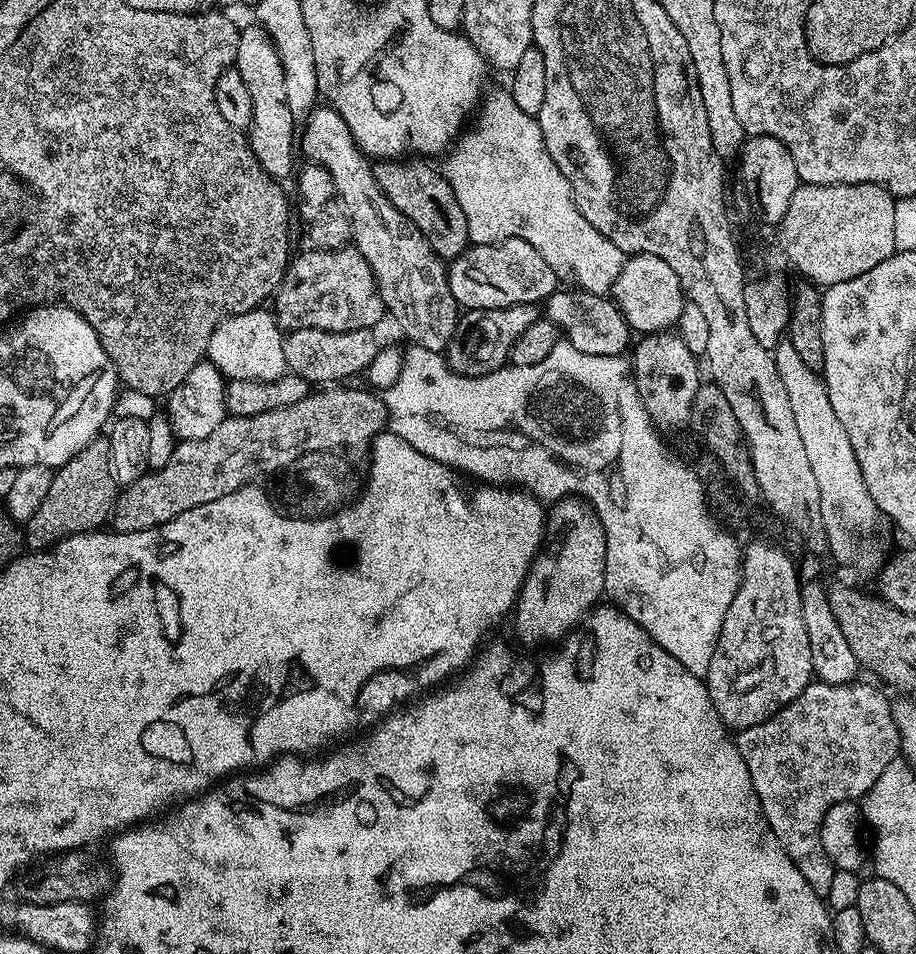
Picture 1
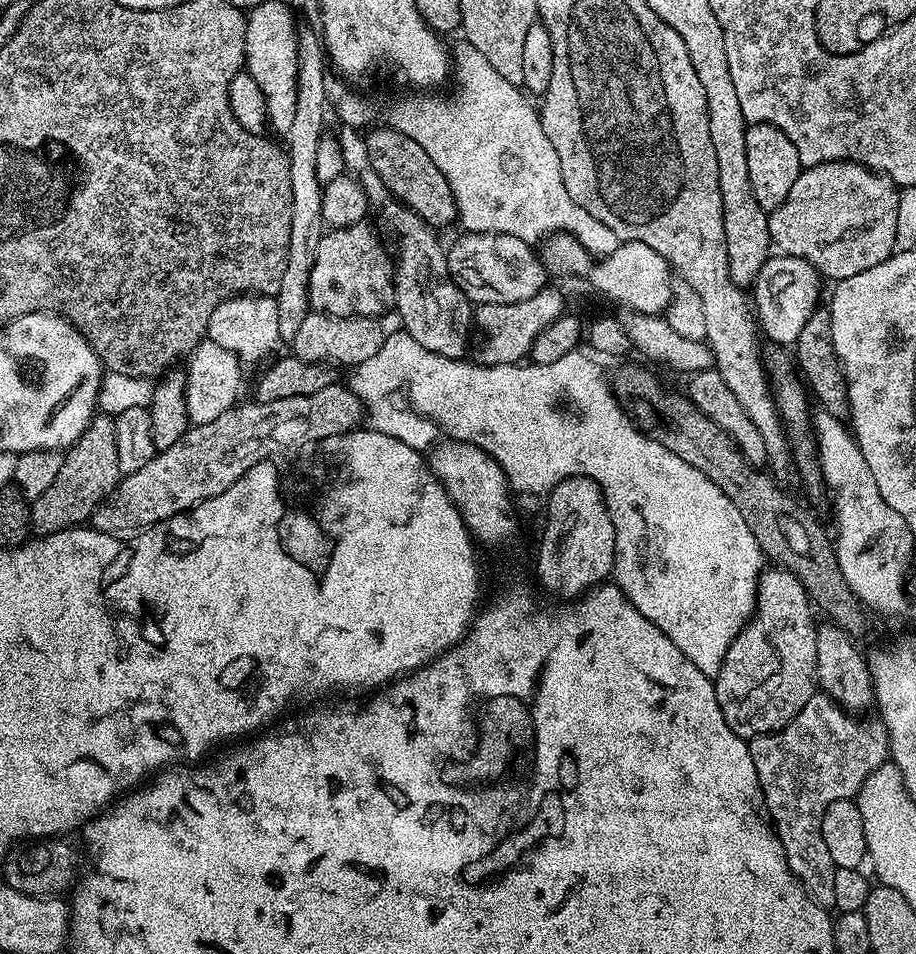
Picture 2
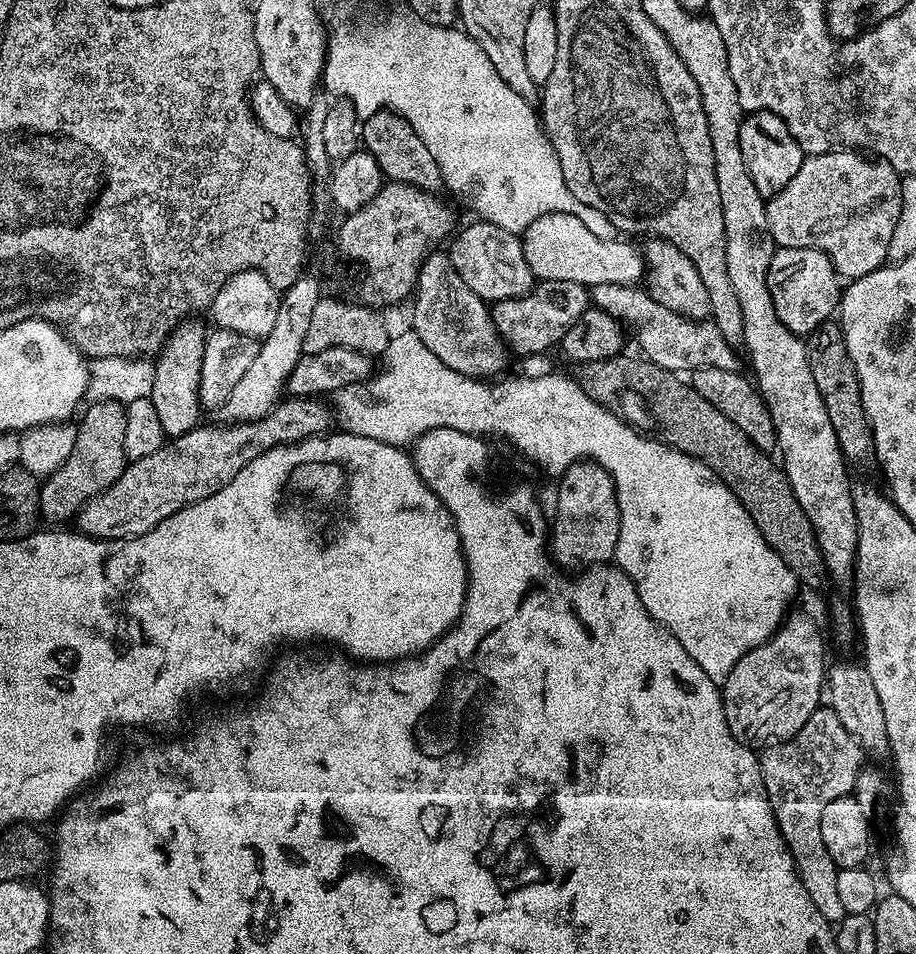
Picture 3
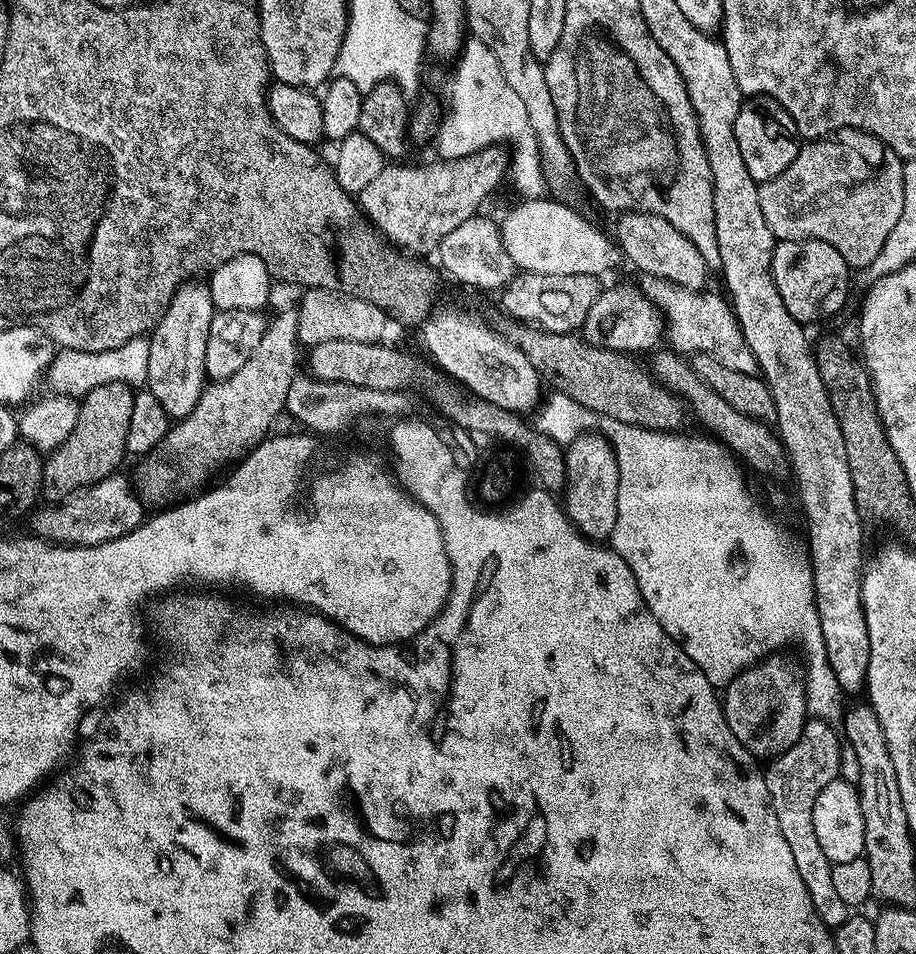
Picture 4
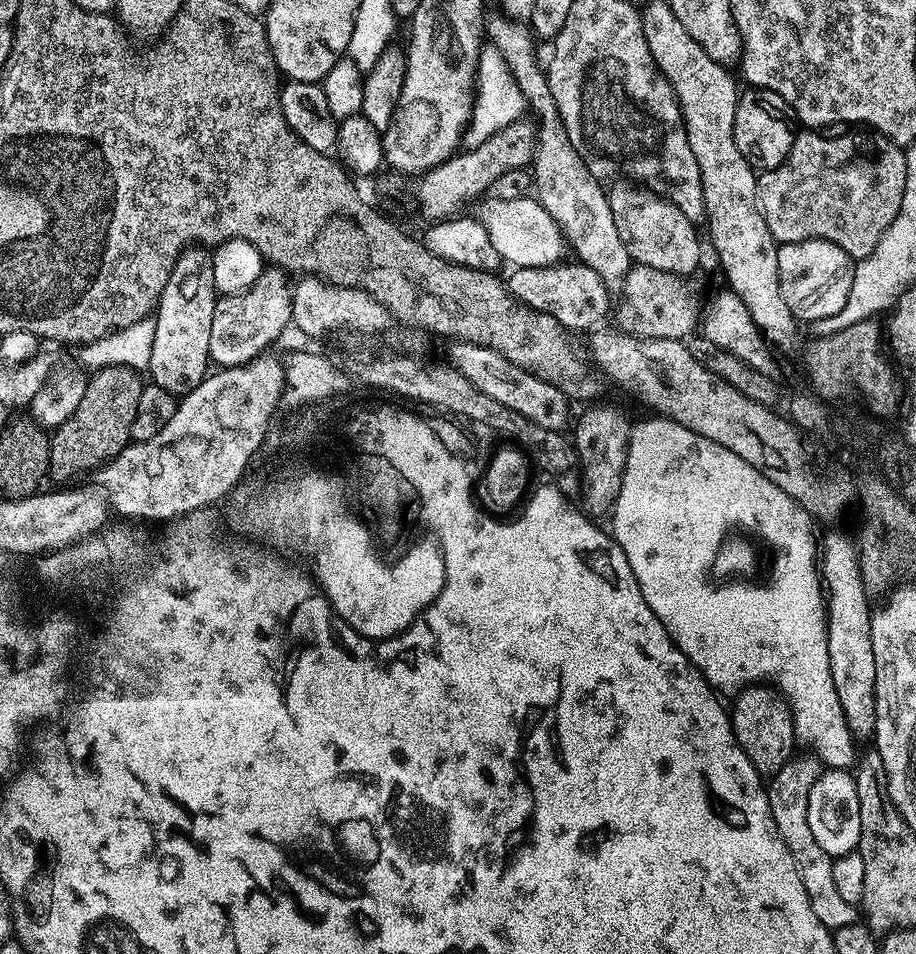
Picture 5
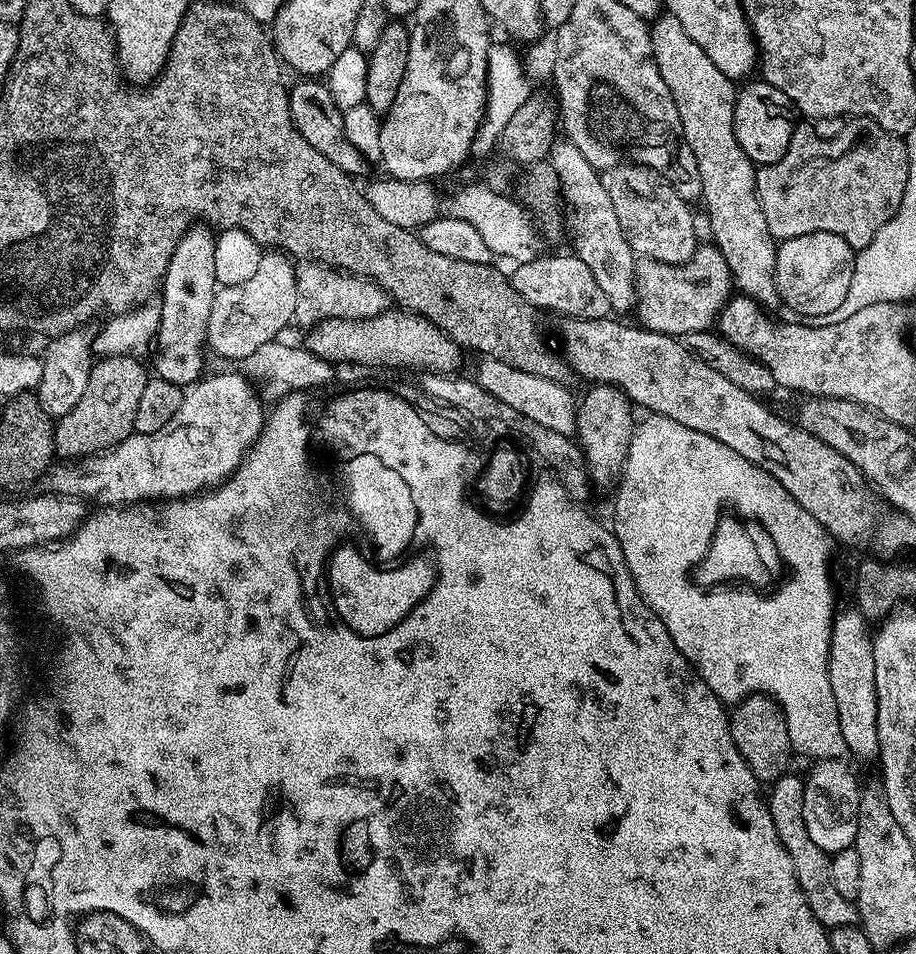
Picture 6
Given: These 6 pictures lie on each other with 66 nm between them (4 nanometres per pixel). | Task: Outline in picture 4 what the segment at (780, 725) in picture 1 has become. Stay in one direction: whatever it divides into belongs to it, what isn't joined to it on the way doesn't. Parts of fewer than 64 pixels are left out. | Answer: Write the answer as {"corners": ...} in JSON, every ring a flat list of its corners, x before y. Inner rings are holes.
{"corners":[[824,718,809,719,798,742,794,742,794,746,790,746,790,750,781,756,775,757,769,763,772,765,764,772,768,797,778,818,778,827,782,829,782,838,786,838,786,843,790,845,790,854,798,866,798,875,802,877,802,882,806,882,806,890,818,918,822,918,830,930,842,926,842,922,848,920,850,909,834,891,833,865,826,858,818,838,814,838,814,802,818,802,818,794,841,775,840,744,842,748,837,729,835,732]]}

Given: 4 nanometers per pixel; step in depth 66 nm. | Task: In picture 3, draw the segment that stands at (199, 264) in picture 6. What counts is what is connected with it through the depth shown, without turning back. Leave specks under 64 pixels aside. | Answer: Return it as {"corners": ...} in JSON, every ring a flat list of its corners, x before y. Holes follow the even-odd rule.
{"corners":[[189,318,183,320,181,324,168,336,168,341,160,347,158,355,155,357,154,384,150,399,154,402,154,410,158,410,158,422,162,424,165,437,175,438,186,434,190,429,197,427,196,420,202,413,200,402,200,374,202,366,202,354,204,353,204,341,206,339,206,328,199,324,199,319]]}

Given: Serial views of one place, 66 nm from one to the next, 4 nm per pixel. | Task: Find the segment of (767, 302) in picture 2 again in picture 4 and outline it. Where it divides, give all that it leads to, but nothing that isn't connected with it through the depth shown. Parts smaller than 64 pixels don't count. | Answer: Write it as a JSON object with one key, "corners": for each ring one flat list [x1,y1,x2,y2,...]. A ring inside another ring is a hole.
{"corners":[[781,240,772,255,774,286,786,310,805,326,811,325,811,320,824,320,834,315,847,302,848,275,847,262,830,242]]}

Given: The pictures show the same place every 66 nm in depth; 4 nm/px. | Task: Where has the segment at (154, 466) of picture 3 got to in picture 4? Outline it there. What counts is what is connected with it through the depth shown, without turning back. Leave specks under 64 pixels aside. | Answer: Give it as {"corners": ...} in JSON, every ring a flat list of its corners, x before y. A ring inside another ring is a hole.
{"corners":[[121,474,107,476,102,482,92,484,84,491,55,506,44,506,30,516,32,528,37,537,53,544,93,548,111,540,117,540,136,531,145,523,144,508,138,497,132,493,128,480]]}

